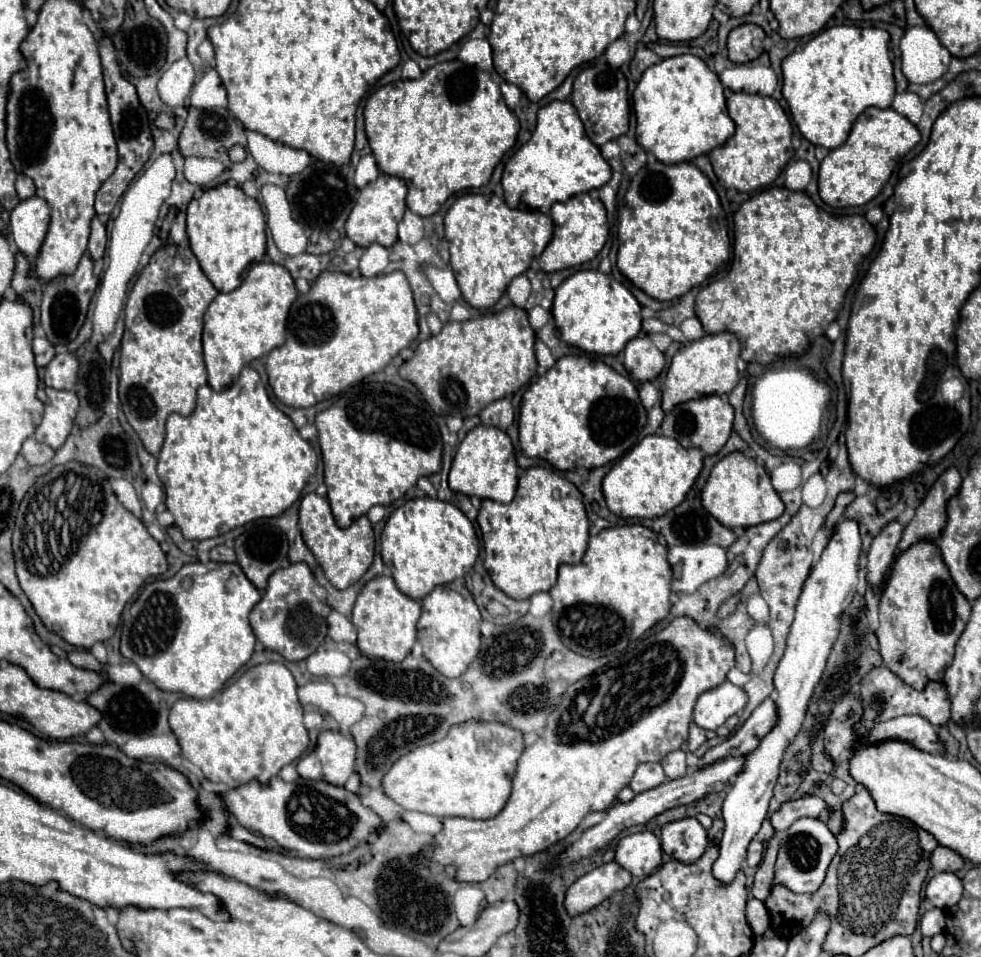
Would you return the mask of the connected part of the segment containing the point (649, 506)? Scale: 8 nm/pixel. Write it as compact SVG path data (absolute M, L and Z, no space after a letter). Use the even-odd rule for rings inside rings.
M663 434L645 436L631 452L619 458L603 478L603 496L607 508L621 518L659 518L685 500L685 494L693 486L701 468L701 450L687 450L679 442L673 442L673 438L665 438Z

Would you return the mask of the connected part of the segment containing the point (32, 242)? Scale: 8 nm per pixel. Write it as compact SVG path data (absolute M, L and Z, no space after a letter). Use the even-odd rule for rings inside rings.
M39 196L21 200L15 206L15 210L11 212L9 226L19 252L27 256L39 254L39 248L49 228L49 216L51 216L49 204Z

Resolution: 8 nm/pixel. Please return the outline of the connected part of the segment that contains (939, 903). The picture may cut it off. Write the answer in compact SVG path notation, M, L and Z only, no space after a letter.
M951 872L935 874L925 888L925 898L935 908L941 908L941 910L955 906L961 900L961 894L963 894L961 880Z

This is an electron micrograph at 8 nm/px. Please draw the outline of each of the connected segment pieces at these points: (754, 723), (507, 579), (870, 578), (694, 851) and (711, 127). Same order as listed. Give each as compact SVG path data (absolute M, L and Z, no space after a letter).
M767 698L753 710L753 714L735 734L731 734L725 742L717 744L715 748L709 748L707 754L701 758L699 766L713 764L727 756L745 756L753 752L759 746L761 738L769 734L769 730L773 730L775 724L777 724L777 704L773 698Z
M529 468L519 478L519 488L509 504L495 500L483 500L477 516L477 523L483 534L485 570L493 584L509 598L525 600L537 592L547 592L557 580L559 564L579 564L589 540L589 518L583 506L583 496L575 484L563 476L553 474L549 468Z
M891 522L873 538L873 544L867 554L867 584L873 592L879 590L881 582L885 580L885 574L889 572L901 534L903 526L899 522Z
M683 818L677 822L669 822L661 828L661 846L671 858L691 864L699 860L709 844L705 828L697 822L697 818Z
M693 54L665 58L649 66L633 92L633 112L637 118L637 144L665 164L691 162L715 146L725 144L735 132L735 124L727 114L723 84Z

